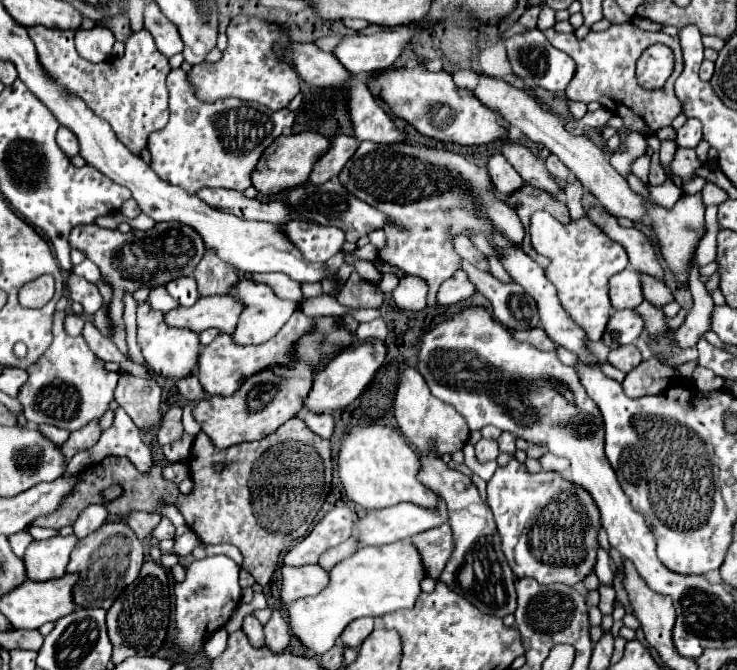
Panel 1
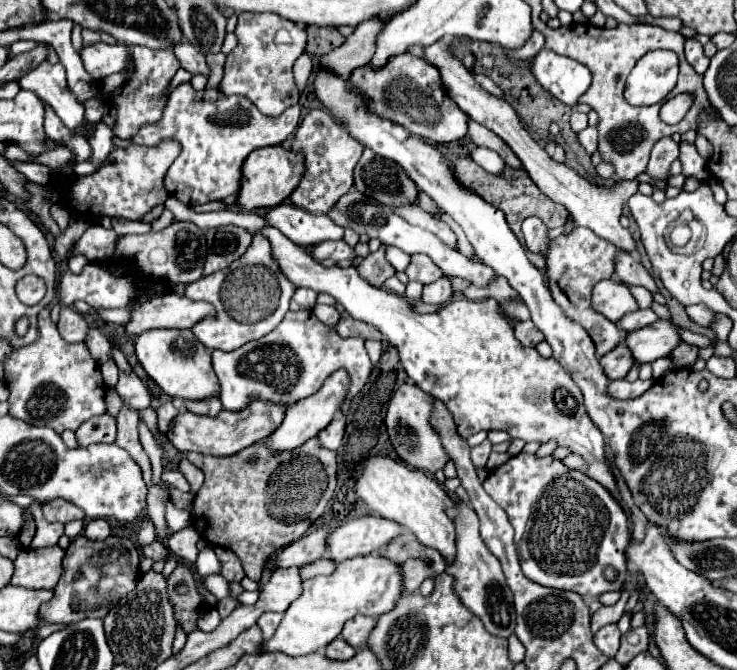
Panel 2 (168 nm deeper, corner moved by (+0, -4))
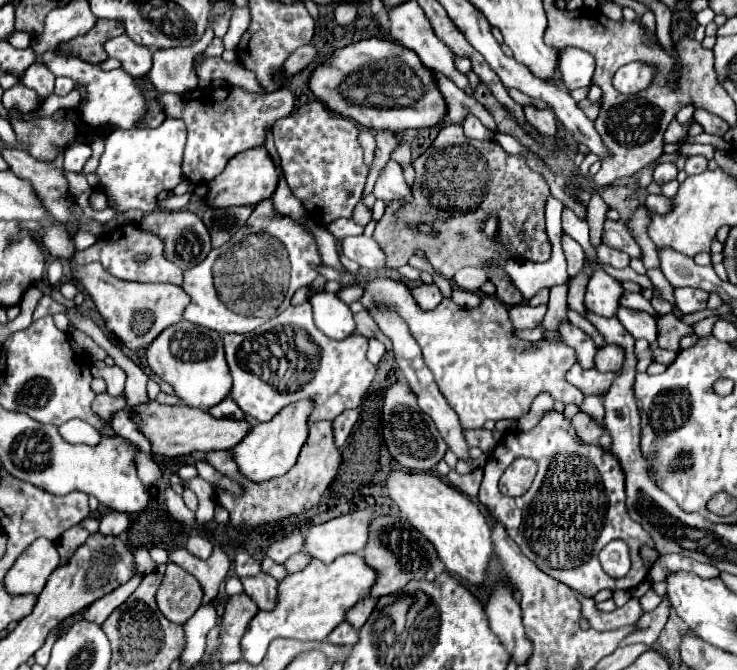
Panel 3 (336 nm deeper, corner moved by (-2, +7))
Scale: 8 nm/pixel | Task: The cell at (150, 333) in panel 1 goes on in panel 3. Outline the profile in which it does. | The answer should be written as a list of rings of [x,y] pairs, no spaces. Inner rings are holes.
[[[182,320],[180,324],[166,328],[148,346],[146,360],[152,372],[166,380],[186,406],[208,410],[220,404],[220,400],[224,400],[232,390],[232,376],[224,360],[224,346],[220,334],[190,324],[188,320]]]

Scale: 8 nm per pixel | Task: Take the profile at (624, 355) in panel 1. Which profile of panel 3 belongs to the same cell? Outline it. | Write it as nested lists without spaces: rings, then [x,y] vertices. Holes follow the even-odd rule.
[[[606,344],[596,352],[596,370],[598,372],[618,372],[624,362],[624,350],[616,344]]]

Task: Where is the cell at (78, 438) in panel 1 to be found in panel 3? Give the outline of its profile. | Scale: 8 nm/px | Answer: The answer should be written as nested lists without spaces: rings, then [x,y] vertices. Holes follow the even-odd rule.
[[[98,394],[96,396],[96,400],[94,400],[94,404],[92,404],[92,408],[94,408],[94,412],[102,418],[102,420],[106,420],[106,422],[110,422],[110,418],[112,418],[112,414],[114,412],[118,412],[120,408],[126,408],[126,398],[124,396],[110,396],[110,394]]]

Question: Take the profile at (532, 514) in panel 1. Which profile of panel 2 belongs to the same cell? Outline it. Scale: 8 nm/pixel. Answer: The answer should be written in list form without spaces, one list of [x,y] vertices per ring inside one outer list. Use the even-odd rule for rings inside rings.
[[[520,453],[510,457],[508,463],[490,471],[490,475],[484,481],[484,491],[506,511],[514,527],[514,545],[520,555],[522,573],[530,581],[552,589],[576,591],[582,597],[598,597],[600,593],[606,591],[622,591],[624,577],[628,571],[624,551],[630,539],[630,527],[626,521],[626,513],[600,483],[596,483],[594,479],[586,477],[580,471],[566,469],[562,461],[556,461],[552,455],[538,459],[536,455]],[[606,567],[614,567],[618,571],[618,577],[608,581],[604,577]]]

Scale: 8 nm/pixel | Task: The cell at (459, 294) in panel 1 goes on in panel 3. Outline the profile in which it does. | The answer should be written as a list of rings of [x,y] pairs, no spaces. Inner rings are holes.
[[[418,284],[418,286],[412,286],[410,292],[416,304],[420,304],[420,308],[424,310],[432,310],[442,302],[442,294],[434,284]]]

